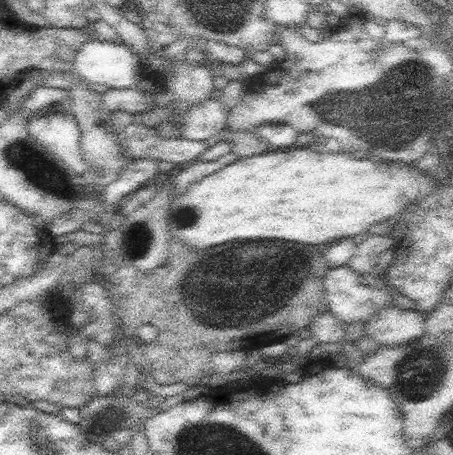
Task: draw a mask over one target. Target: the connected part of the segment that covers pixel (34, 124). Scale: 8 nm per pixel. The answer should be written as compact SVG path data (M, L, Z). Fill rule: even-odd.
M71 110L32 115L27 129L32 139L82 176L89 164L84 160L81 130Z

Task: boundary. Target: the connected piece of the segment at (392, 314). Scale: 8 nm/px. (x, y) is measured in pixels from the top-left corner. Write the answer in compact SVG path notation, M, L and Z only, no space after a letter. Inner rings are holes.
M388 306L372 315L364 331L380 348L403 347L416 342L420 336L426 336L425 317L424 313L410 308Z

